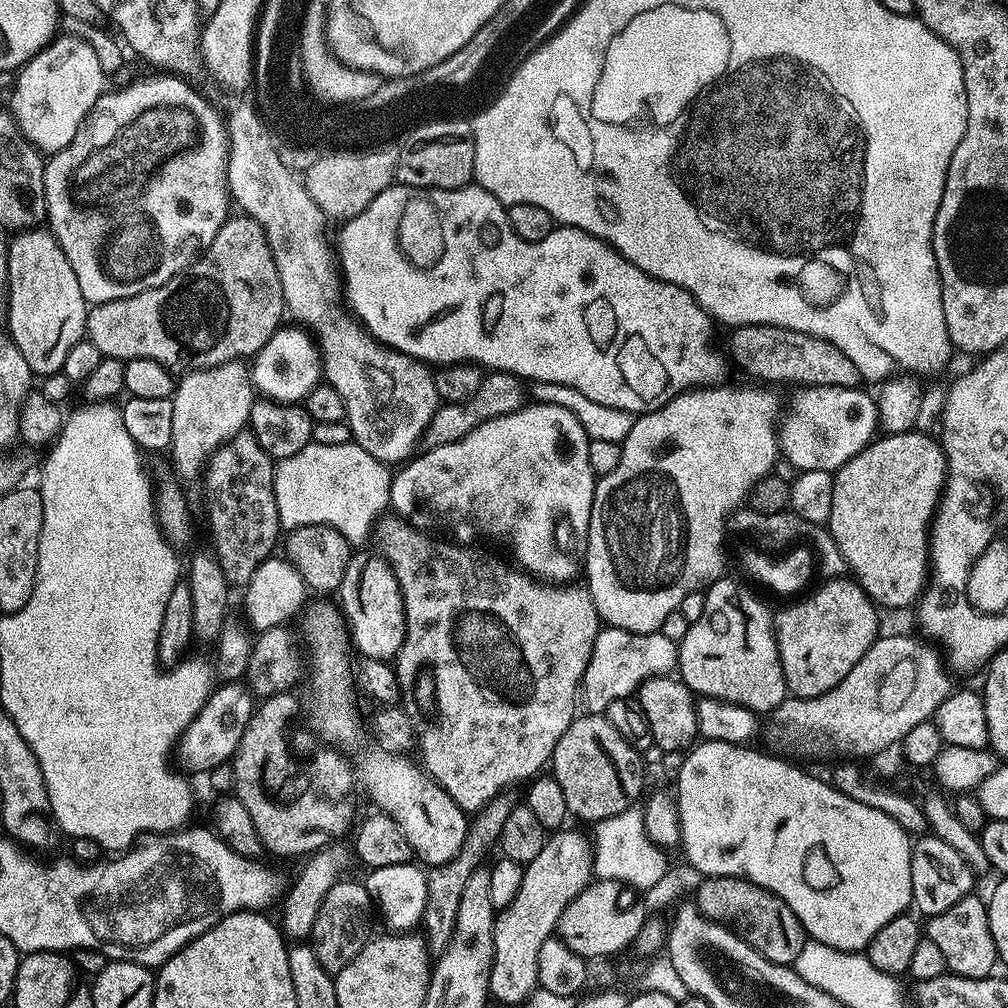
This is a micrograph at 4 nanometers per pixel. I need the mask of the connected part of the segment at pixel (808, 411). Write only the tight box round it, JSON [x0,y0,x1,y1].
[778,386,873,473]

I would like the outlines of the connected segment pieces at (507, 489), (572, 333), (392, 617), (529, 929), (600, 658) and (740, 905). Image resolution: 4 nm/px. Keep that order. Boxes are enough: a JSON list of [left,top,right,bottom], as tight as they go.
[[391,403,597,582],[338,183,725,414],[338,550,406,661],[488,830,594,1006],[582,626,677,713],[694,876,806,966]]

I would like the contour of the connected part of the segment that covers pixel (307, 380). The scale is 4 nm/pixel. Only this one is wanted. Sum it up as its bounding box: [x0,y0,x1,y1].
[252,326,321,403]

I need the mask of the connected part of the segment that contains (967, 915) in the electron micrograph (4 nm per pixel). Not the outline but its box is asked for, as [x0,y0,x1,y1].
[926,894,998,980]

